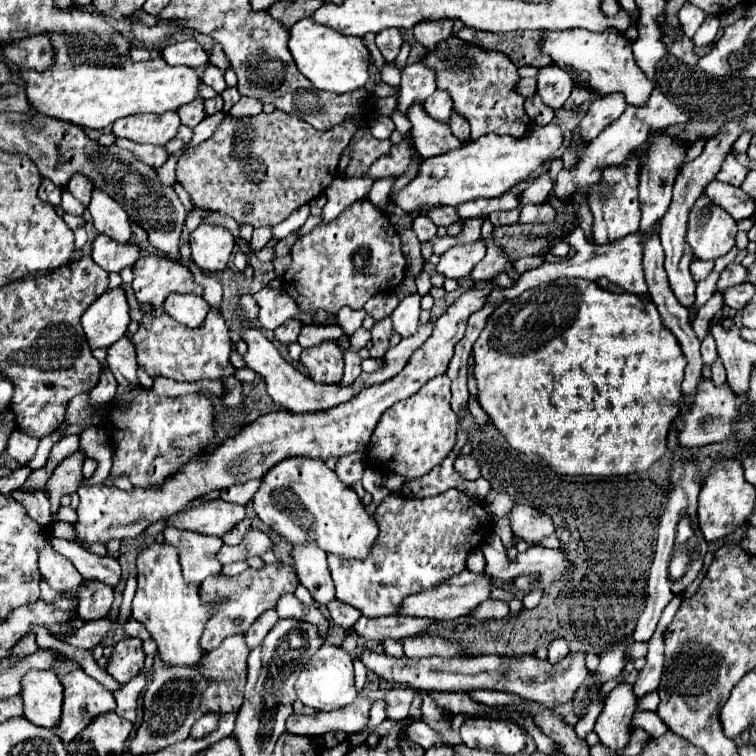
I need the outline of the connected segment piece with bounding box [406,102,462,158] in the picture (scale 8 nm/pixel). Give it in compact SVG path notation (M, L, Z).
M416 102L414 106L410 106L406 116L412 122L414 148L422 158L432 158L462 146L462 142L452 134L448 122L438 122L430 118L422 102Z

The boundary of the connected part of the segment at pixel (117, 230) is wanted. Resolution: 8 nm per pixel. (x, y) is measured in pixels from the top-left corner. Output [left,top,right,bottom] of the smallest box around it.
[88,190,132,244]

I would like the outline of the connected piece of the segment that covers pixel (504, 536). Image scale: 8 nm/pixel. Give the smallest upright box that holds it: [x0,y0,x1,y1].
[493,517,514,549]

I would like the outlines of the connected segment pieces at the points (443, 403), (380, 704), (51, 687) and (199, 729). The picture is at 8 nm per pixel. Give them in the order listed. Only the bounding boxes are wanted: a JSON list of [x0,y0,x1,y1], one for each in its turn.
[[366,374,458,480],[362,700,386,732],[22,670,62,728],[190,712,218,740]]

